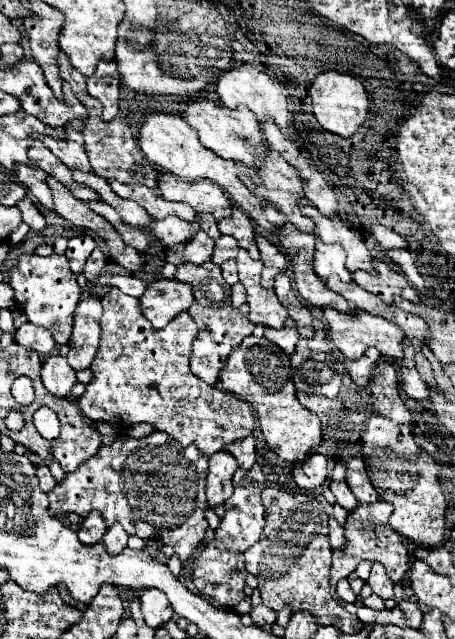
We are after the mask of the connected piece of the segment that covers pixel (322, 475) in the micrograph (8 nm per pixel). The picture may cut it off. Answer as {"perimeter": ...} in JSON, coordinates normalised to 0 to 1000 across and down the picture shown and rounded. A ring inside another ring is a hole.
{"perimeter":[[[688,709],[679,712],[666,725],[653,725],[644,734],[640,734],[640,743],[644,743],[644,753],[653,756],[653,762],[662,765],[697,765],[714,756],[719,750],[719,728],[723,728],[723,718],[714,712],[701,712],[701,709]]]}

